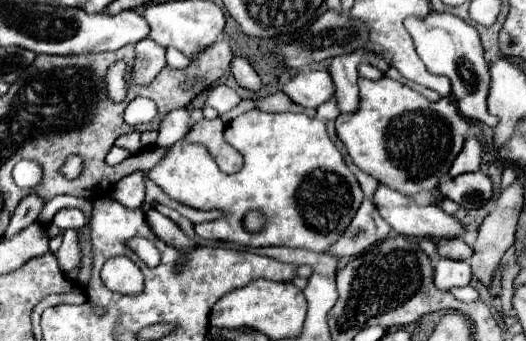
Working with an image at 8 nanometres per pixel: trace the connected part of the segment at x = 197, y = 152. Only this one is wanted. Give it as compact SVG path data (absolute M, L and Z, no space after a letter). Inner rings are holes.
M335 96L319 106L315 118L251 110L237 116L225 128L225 140L245 154L245 166L237 174L223 174L205 146L181 140L149 170L147 178L175 202L197 210L223 212L223 218L195 226L195 232L205 240L227 240L253 248L291 246L327 252L365 198L357 178L327 134L325 120L337 118L337 114ZM247 210L261 210L265 214L267 224L261 232L245 232L241 222Z

